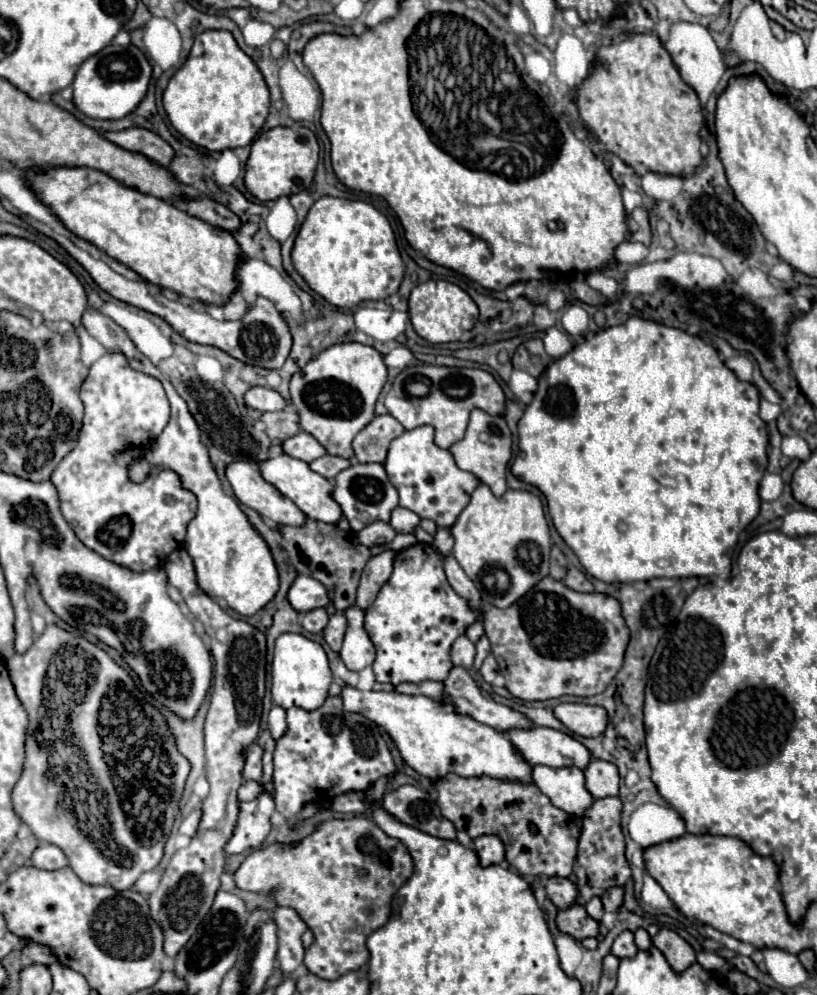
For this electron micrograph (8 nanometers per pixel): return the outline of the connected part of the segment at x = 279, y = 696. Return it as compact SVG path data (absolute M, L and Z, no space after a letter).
M286 632L276 640L274 662L272 662L272 702L284 710L298 706L308 712L320 708L328 698L328 688L332 684L332 672L328 666L326 652L320 644L308 640L302 634Z

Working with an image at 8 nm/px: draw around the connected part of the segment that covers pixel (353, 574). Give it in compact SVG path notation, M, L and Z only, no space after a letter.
M308 518L302 526L280 526L280 548L288 552L292 566L298 574L312 576L314 580L322 582L332 596L332 604L336 610L344 612L356 602L356 588L360 580L360 572L364 564L370 560L370 550L356 540L354 532L342 532L334 524L326 524L320 520Z

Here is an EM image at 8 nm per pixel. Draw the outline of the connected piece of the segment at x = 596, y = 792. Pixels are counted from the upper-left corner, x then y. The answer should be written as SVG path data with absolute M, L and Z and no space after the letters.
M590 760L584 768L586 788L594 798L618 796L618 768L612 762L604 760Z

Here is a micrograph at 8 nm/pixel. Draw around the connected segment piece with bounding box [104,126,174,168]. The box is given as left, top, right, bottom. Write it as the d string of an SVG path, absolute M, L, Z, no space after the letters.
M134 126L120 132L104 132L104 138L128 152L146 156L148 160L158 162L164 168L168 168L170 160L174 158L174 150L170 148L170 144L166 144L156 132L150 132L146 128Z

